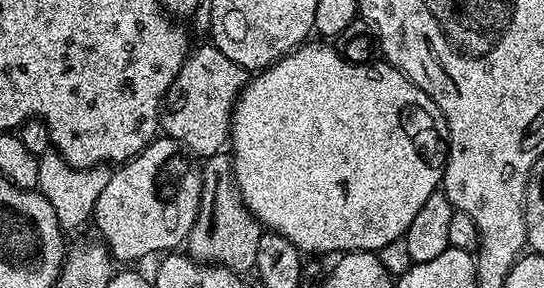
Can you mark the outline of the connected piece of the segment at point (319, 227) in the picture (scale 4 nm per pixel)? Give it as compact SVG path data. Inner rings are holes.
M303 44L297 50L291 50L278 62L264 70L259 70L247 81L246 87L238 95L238 101L232 107L228 123L228 150L232 155L232 173L238 186L238 195L251 214L267 231L284 236L301 250L303 255L334 254L341 256L351 250L369 250L377 252L397 238L405 235L408 224L420 212L424 200L432 196L441 187L442 172L446 168L446 148L448 139L444 133L446 122L438 113L436 104L424 91L389 64L359 64L342 57L330 44L310 46Z

